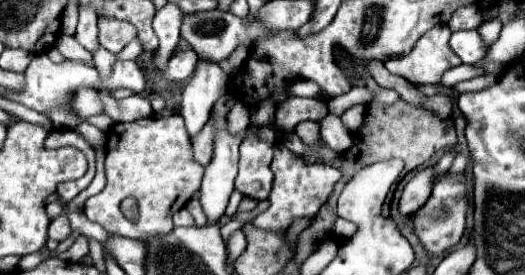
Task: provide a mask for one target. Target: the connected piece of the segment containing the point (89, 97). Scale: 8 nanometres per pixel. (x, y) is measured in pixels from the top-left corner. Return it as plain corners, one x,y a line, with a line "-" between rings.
79,88
74,94
71,107
81,118
103,112
101,102
99,102
99,94
93,88

